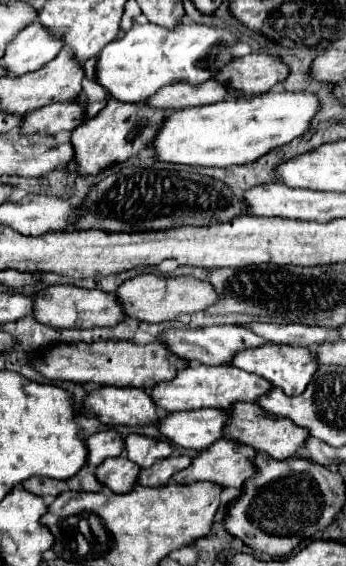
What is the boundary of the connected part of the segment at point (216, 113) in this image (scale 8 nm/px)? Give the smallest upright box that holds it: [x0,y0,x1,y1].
[156,92,320,168]

